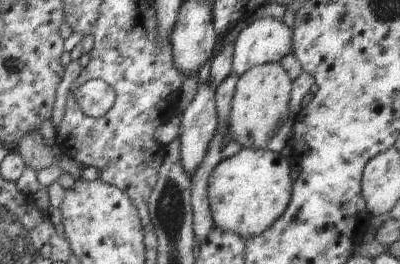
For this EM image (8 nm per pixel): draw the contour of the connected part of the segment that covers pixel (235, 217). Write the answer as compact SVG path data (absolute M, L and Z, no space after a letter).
M267 148L242 149L232 157L222 159L208 177L207 197L214 225L244 239L270 229L286 211L292 196L293 182L286 159Z

